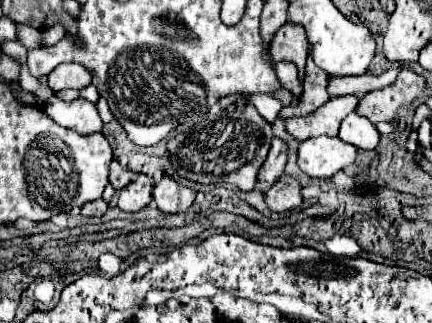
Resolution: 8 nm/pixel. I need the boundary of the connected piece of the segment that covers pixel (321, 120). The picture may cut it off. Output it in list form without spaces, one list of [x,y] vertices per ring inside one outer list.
[[[343,95],[343,97],[331,97],[323,107],[319,107],[315,113],[309,113],[307,117],[291,117],[287,119],[287,131],[295,135],[299,141],[305,141],[309,137],[319,135],[337,135],[339,123],[355,111],[359,105],[357,95]]]

